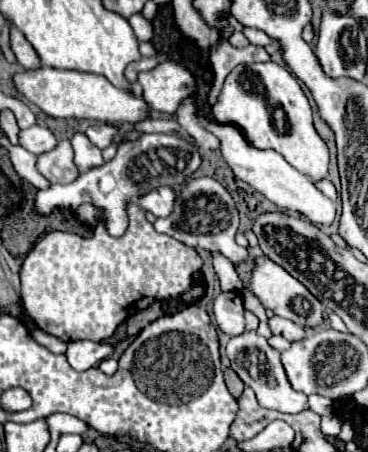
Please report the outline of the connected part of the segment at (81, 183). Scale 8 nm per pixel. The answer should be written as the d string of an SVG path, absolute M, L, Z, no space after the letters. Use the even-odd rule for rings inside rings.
M152 133L152 135L140 135L132 141L122 141L118 145L116 157L102 167L96 167L92 171L82 173L72 185L52 185L50 189L44 189L35 197L35 209L42 215L48 215L54 207L66 207L66 209L78 209L84 203L90 203L100 209L98 221L104 223L106 231L112 237L122 237L128 229L128 217L126 217L126 205L142 197L158 187L178 187L182 185L198 167L200 167L200 153L194 145L184 141L178 135L168 133Z

